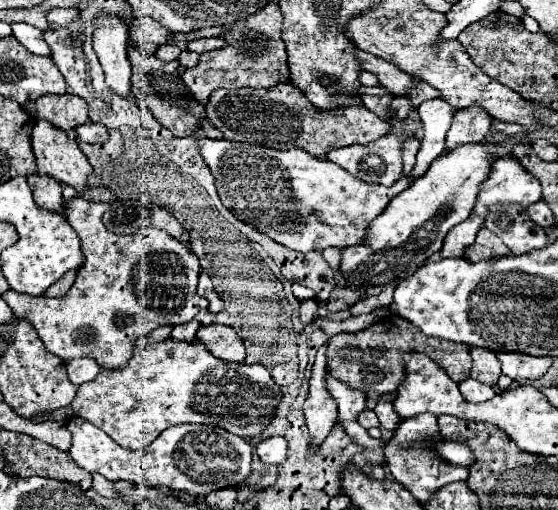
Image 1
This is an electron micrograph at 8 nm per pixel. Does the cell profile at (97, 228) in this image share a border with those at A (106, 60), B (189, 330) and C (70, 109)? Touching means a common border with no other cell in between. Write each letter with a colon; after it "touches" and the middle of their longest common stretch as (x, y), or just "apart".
A: apart
B: touches (184, 322)
C: apart

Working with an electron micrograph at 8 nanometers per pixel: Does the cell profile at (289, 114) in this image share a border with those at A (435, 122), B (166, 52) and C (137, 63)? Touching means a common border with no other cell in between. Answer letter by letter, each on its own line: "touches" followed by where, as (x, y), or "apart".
A: touches (273, 148)
B: apart
C: touches (205, 112)

